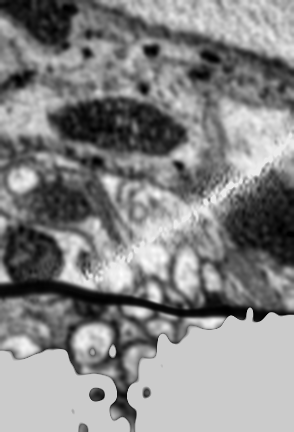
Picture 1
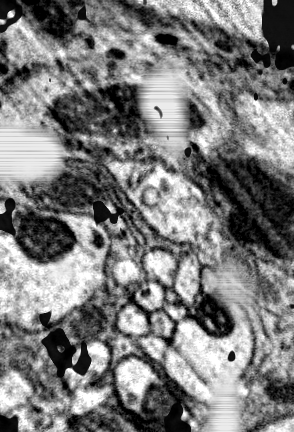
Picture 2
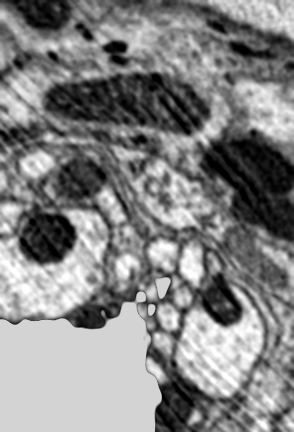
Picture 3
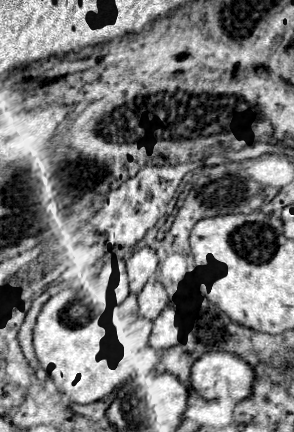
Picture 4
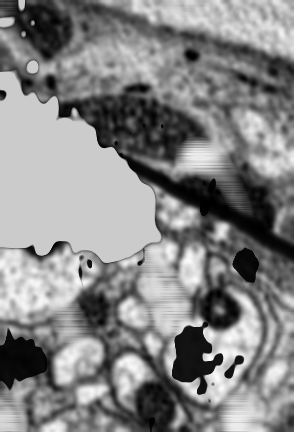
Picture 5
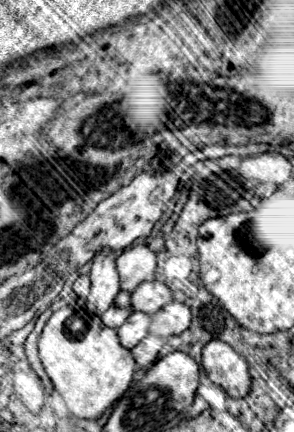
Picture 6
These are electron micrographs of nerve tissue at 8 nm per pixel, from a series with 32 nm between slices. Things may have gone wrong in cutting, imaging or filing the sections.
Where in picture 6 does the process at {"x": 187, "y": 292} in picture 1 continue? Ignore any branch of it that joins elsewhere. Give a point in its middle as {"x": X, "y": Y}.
{"x": 102, "y": 279}

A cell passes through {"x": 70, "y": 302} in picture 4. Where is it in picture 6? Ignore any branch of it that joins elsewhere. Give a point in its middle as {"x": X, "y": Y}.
{"x": 80, "y": 361}

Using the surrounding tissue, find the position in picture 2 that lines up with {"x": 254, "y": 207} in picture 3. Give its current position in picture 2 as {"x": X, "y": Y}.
{"x": 252, "y": 229}

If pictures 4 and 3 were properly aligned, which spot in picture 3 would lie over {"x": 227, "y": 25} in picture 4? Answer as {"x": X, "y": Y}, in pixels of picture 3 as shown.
{"x": 58, "y": 17}

